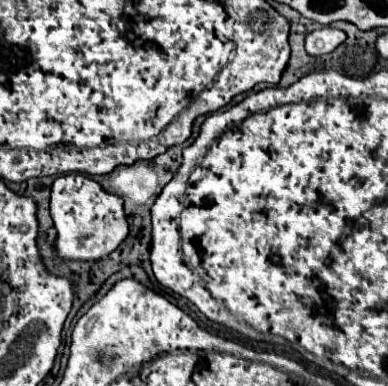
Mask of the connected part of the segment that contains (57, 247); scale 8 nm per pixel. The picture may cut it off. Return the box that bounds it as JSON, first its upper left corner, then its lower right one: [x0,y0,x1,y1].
[50,174,128,262]

